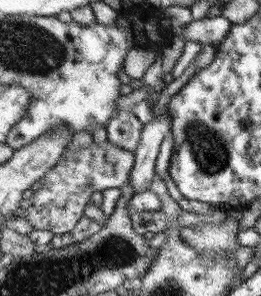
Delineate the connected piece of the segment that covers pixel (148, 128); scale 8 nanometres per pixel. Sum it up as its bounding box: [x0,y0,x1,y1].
[128,111,170,193]

